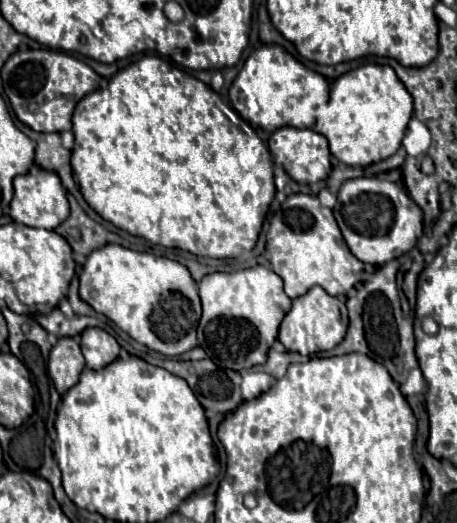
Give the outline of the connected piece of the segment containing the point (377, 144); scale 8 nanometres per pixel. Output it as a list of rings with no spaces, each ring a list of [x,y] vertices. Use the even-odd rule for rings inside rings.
[[[362,65],[334,81],[328,109],[318,117],[314,131],[330,143],[330,153],[344,165],[368,167],[394,155],[412,117],[412,97],[388,65]]]

